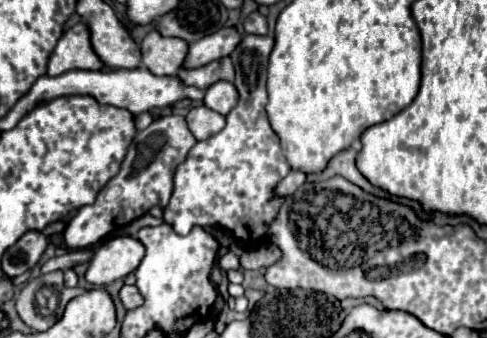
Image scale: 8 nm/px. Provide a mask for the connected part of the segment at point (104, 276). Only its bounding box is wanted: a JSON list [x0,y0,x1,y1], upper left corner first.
[86,236,144,286]

